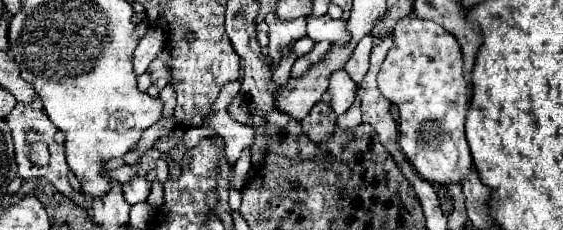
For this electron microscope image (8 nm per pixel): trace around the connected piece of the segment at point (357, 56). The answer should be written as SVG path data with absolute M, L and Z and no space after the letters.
M372 34L364 36L364 38L356 44L356 48L354 48L354 52L350 54L348 62L344 64L344 70L350 75L352 80L356 82L357 88L360 88L364 74L366 74L366 70L368 70L368 56L370 56L372 46L374 46Z

